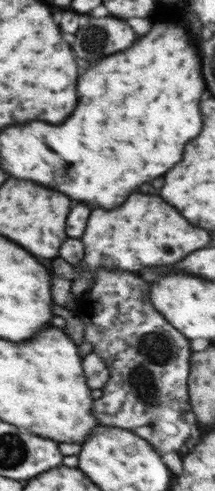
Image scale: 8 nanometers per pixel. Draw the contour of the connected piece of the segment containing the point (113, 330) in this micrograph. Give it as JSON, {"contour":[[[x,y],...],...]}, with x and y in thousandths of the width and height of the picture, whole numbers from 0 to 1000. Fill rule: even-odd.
{"contour":[[[456,552],[447,576],[419,585],[381,611],[423,619],[433,640],[391,644],[381,695],[419,699],[428,717],[484,733],[502,749],[502,776],[465,792],[474,807],[437,821],[437,849],[465,866],[628,880],[660,894],[698,894],[707,910],[735,910],[753,927],[819,923],[884,890],[884,874],[912,862],[874,825],[865,772],[884,756],[884,707],[842,676],[781,662],[781,654],[707,625],[688,609],[688,576],[614,556]]]}

